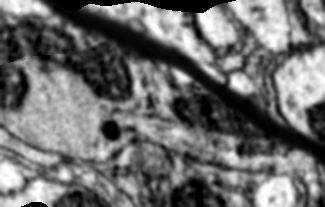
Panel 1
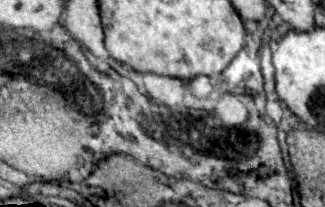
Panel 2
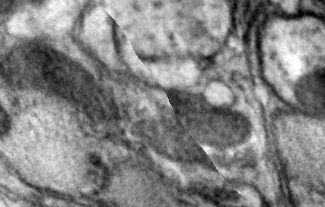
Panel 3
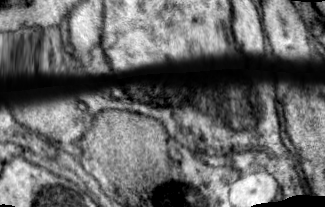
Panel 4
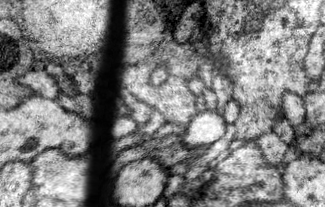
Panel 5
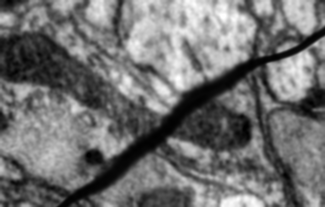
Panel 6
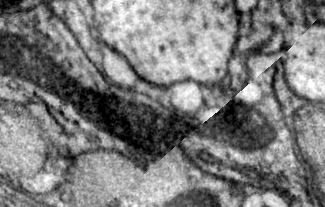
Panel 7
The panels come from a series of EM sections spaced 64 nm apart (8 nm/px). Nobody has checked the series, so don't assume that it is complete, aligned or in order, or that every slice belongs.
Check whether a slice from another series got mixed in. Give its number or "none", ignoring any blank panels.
5

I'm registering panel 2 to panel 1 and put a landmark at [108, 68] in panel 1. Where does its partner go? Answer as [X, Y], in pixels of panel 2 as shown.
[80, 94]

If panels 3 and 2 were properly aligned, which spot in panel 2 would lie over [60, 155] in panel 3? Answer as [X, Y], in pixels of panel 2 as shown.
[47, 140]

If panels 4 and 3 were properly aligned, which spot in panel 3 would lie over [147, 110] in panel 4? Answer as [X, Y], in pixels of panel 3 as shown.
[159, 159]

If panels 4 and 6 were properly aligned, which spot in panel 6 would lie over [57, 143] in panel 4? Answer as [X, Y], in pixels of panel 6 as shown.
[62, 189]

